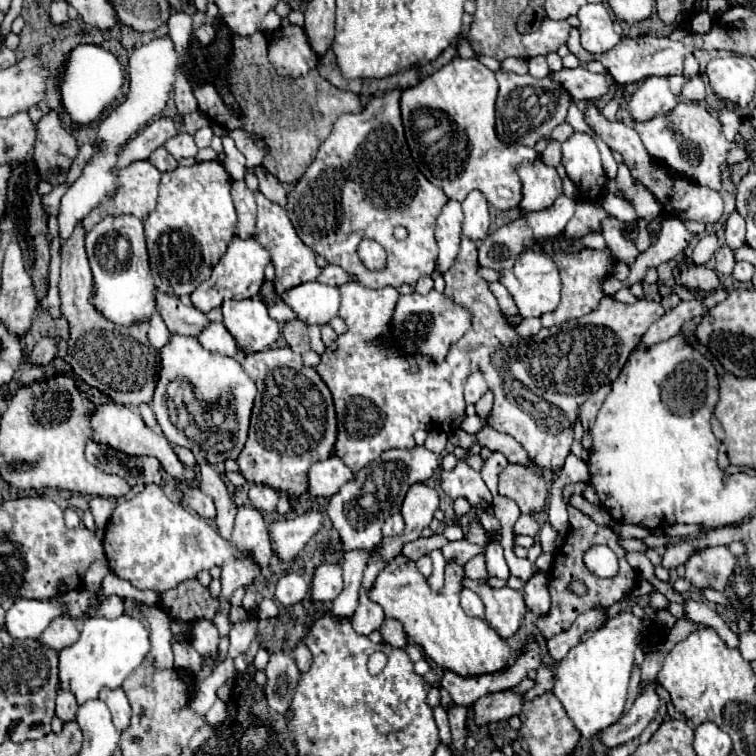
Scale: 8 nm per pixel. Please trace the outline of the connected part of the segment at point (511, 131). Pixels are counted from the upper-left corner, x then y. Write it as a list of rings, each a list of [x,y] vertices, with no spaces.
[[[497,72],[499,96],[495,108],[495,130],[505,144],[525,144],[533,148],[541,138],[551,136],[553,128],[559,126],[571,106],[569,92],[555,82],[551,76],[533,78],[531,74],[507,74]]]

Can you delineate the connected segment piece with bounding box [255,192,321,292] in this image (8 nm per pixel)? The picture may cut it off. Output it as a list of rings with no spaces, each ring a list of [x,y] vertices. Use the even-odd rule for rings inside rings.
[[[255,192],[255,202],[257,202],[257,230],[255,230],[255,238],[271,254],[271,262],[275,266],[275,280],[273,280],[275,290],[283,292],[283,290],[287,290],[291,286],[297,286],[301,282],[315,280],[319,276],[319,272],[321,272],[321,268],[317,268],[317,264],[315,264],[315,252],[311,248],[307,248],[299,240],[291,220],[287,218],[285,208],[281,208],[275,202],[271,202],[261,192]]]

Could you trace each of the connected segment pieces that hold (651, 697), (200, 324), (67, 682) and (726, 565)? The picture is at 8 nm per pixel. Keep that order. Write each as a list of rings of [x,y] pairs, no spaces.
[[[651,682],[641,690],[633,708],[617,724],[609,726],[599,734],[601,744],[613,748],[637,738],[645,730],[645,726],[655,718],[659,706],[661,706],[661,696],[657,694],[657,682]]]
[[[157,292],[155,298],[157,298],[157,308],[171,332],[185,334],[185,336],[197,336],[209,324],[203,312],[195,310],[193,306],[185,306],[177,296]]]
[[[121,614],[115,620],[87,618],[81,626],[81,636],[75,644],[59,652],[59,688],[73,692],[77,704],[97,698],[101,688],[115,690],[149,654],[151,642],[141,620]]]
[[[727,546],[707,548],[701,554],[693,554],[685,564],[685,578],[697,588],[713,588],[723,592],[729,586],[729,578],[733,576],[735,556]]]

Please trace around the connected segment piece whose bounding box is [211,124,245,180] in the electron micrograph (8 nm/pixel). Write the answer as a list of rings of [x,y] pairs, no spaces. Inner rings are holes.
[[[211,124],[211,128],[213,128],[213,132],[215,132],[217,136],[223,138],[223,152],[225,152],[223,168],[231,174],[233,180],[243,180],[243,176],[245,176],[245,156],[239,154],[239,150],[237,150],[235,144],[233,144],[233,140],[231,140],[229,136],[225,136],[225,132],[223,132],[217,124]]]

